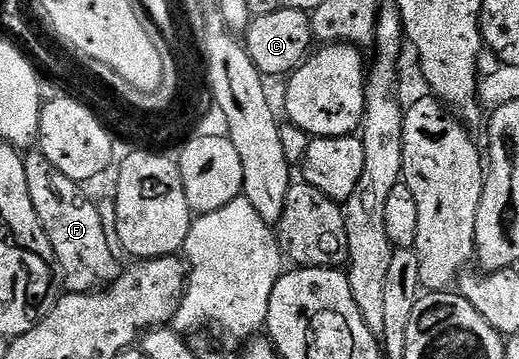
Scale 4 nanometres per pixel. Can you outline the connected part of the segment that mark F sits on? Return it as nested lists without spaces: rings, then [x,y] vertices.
[[[31,149],[24,159],[28,193],[52,244],[61,285],[71,294],[91,294],[108,287],[119,276],[120,258],[108,248],[97,201],[90,199],[79,183],[68,180],[68,176],[52,165],[52,160],[48,160],[41,150]]]

